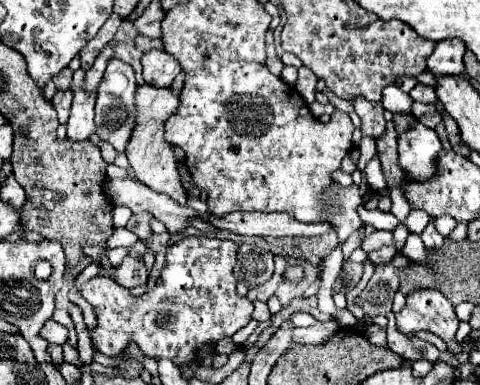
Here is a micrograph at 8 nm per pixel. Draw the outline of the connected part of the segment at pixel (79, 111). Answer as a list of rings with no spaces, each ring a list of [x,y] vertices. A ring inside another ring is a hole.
[[[77,69],[73,73],[73,81],[71,81],[71,89],[75,91],[73,97],[73,105],[71,105],[71,115],[69,115],[69,123],[67,123],[67,139],[71,141],[87,141],[91,135],[97,133],[95,129],[95,93],[87,93],[85,89],[81,89],[81,81],[85,77],[83,69]]]

